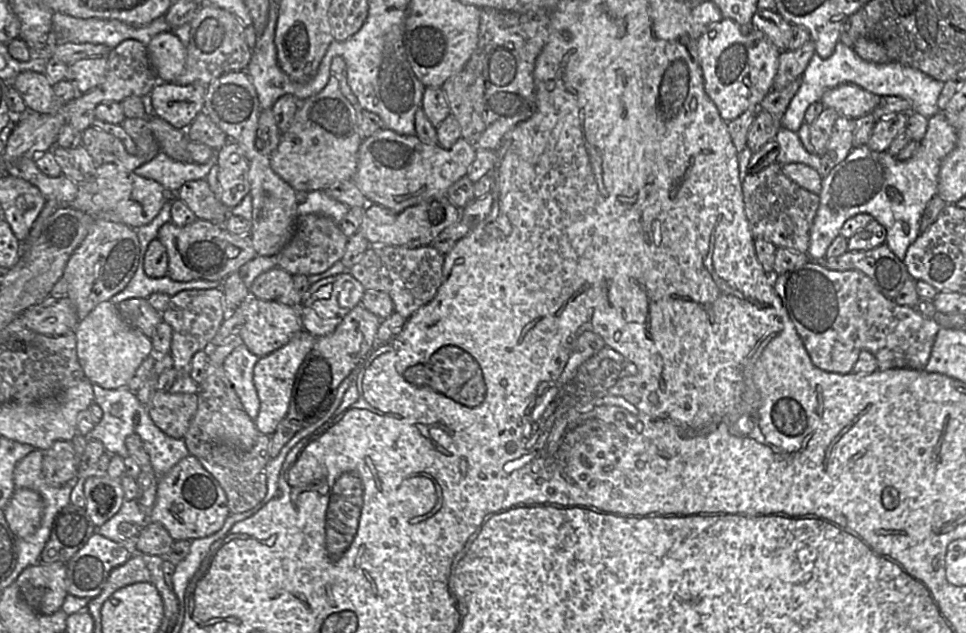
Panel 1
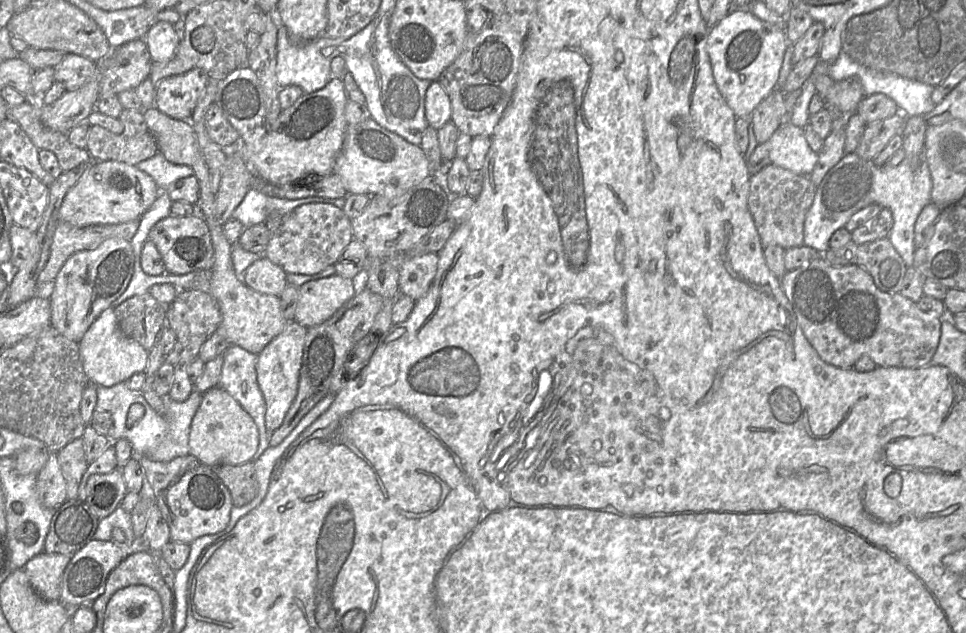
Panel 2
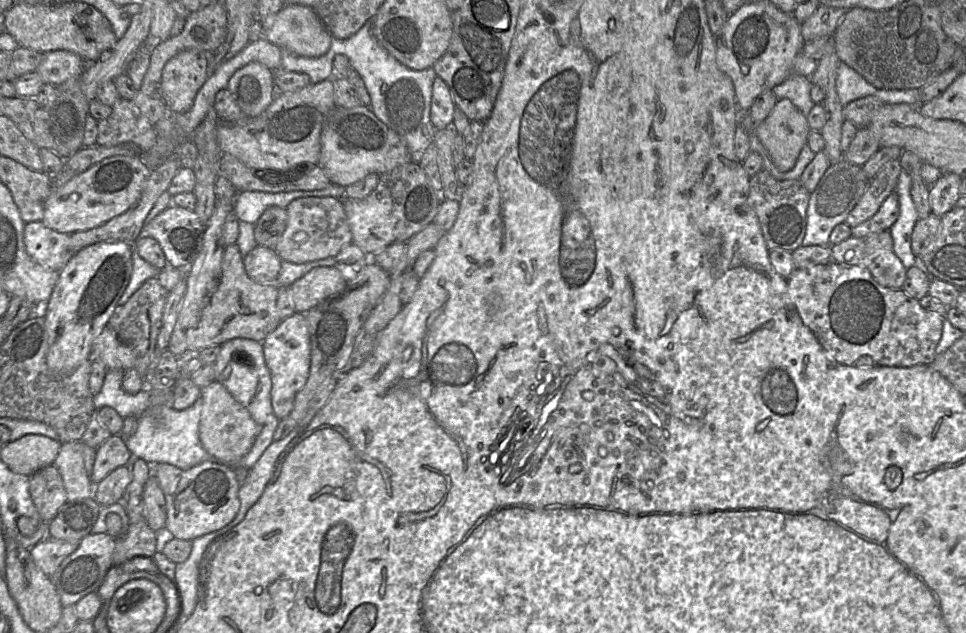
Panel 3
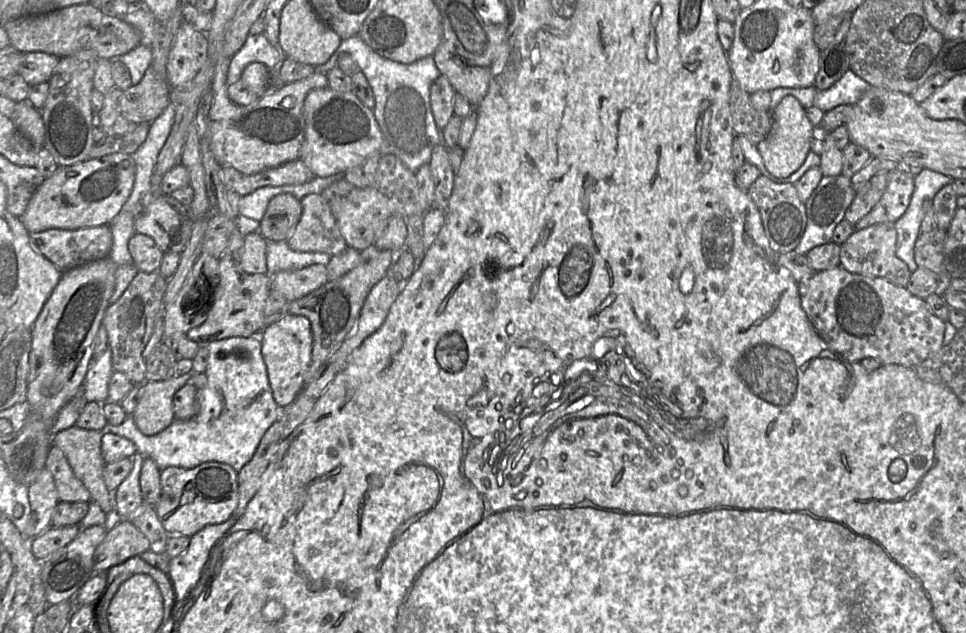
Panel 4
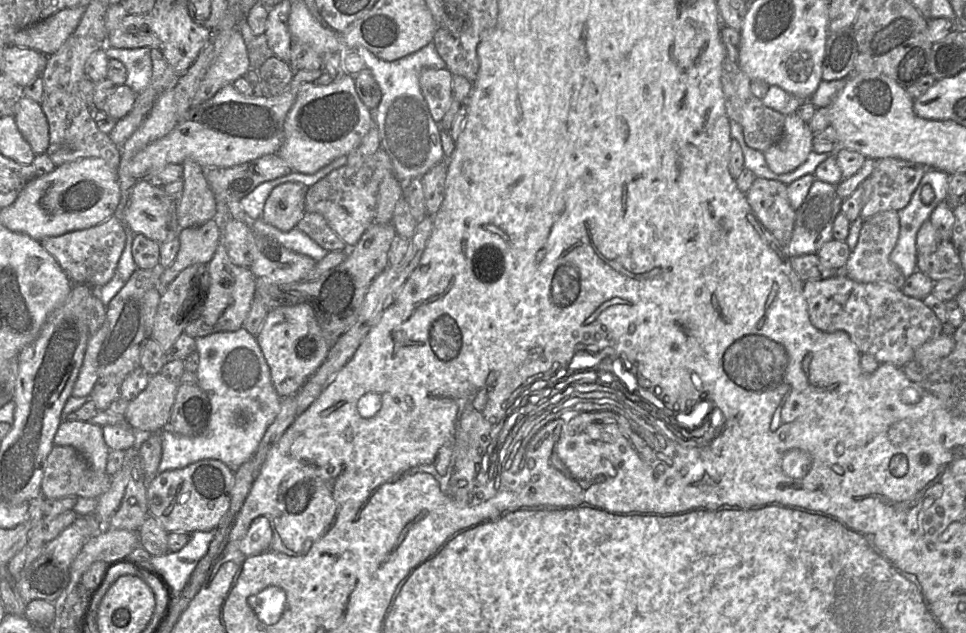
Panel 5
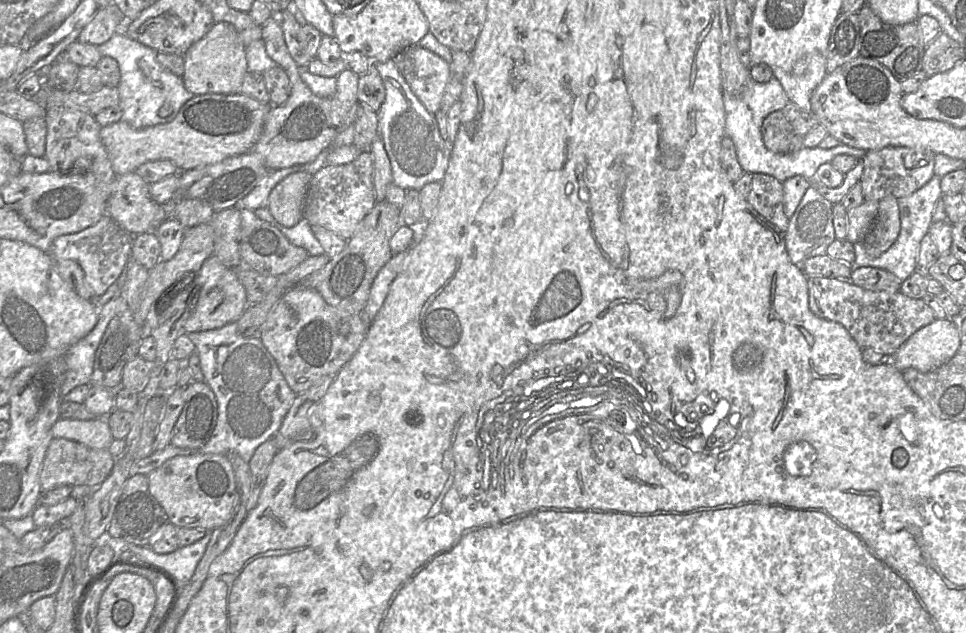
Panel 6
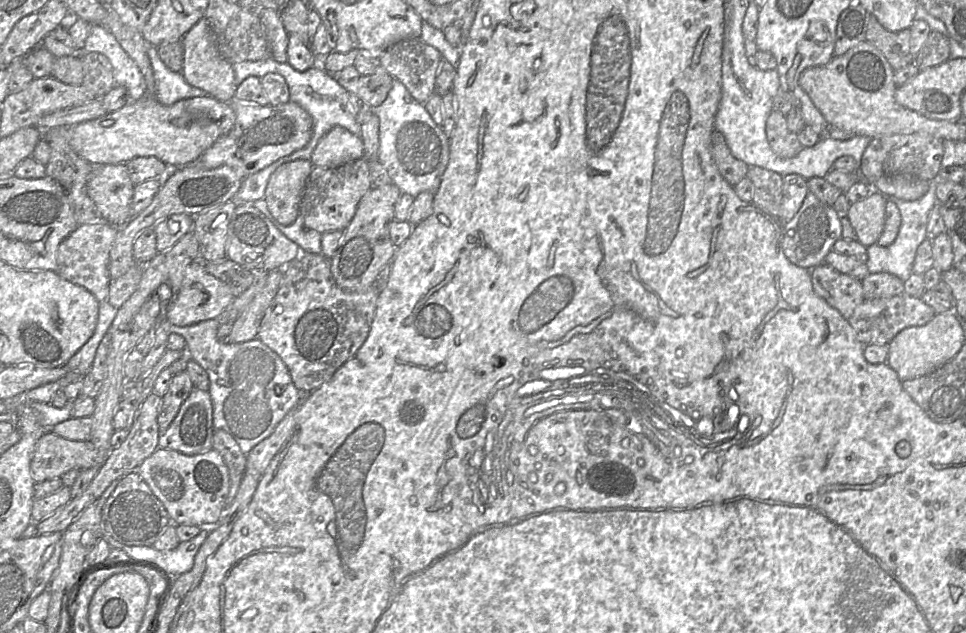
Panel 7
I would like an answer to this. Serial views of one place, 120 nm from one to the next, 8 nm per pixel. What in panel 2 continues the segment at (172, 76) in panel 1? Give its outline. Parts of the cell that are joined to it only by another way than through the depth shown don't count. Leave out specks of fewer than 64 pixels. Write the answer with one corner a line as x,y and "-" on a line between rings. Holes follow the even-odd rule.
157,21
148,30
144,41
152,62
168,62
179,46
174,27
167,21

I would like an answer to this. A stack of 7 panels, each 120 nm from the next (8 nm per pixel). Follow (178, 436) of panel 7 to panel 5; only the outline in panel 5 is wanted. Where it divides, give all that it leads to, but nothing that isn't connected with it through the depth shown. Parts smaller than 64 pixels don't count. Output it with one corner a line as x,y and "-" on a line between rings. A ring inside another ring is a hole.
180,384
170,414
169,428
182,436
199,436
207,427
210,413
209,398
197,384

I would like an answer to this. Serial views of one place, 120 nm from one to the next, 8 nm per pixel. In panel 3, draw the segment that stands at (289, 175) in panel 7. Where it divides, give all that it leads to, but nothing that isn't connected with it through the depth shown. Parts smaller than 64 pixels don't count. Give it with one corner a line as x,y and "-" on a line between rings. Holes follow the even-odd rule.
279,206
267,208
254,226
254,237
257,245
274,248
287,226
286,208

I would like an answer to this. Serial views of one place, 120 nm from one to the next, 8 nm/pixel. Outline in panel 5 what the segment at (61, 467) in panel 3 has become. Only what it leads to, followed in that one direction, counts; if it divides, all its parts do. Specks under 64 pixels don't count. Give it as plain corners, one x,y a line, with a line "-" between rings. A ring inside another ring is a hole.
54,445
47,457
41,480
41,494
44,498
59,499
77,496
97,499
110,487
111,476
93,469
86,458
72,446

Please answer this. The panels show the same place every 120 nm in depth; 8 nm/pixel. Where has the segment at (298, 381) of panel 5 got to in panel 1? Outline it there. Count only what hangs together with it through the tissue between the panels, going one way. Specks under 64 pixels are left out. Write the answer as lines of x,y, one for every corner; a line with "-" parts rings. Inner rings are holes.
302,329
286,345
258,359
254,366
253,383
260,401
254,421
259,433
272,436
279,422
286,416
296,373
314,343
315,337

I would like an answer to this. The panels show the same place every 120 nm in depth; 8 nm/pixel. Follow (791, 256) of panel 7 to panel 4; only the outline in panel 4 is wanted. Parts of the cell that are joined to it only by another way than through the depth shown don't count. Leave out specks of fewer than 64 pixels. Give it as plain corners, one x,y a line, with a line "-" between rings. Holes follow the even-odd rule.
843,174
823,176
805,202
807,223
802,238
794,251
805,255
812,248
831,242
834,229
844,219
845,212
855,198
856,192
850,178

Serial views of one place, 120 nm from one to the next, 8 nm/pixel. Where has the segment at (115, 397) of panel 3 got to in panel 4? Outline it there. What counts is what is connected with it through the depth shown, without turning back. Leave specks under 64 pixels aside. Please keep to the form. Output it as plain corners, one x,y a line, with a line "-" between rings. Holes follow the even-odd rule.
110,347
98,358
92,358
82,384
82,394
86,401
105,403
108,401
108,384
114,370

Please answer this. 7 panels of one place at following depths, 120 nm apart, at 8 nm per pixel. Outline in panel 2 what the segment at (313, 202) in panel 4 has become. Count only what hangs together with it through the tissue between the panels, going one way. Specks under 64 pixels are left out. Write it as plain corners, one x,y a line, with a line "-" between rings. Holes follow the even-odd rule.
308,203
282,217
263,255
287,274
312,275
335,264
353,238
351,220
343,209
328,203

